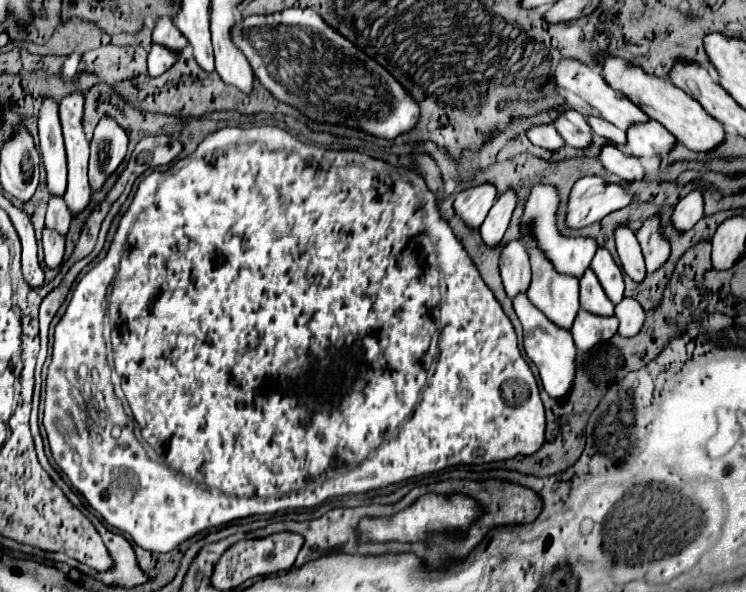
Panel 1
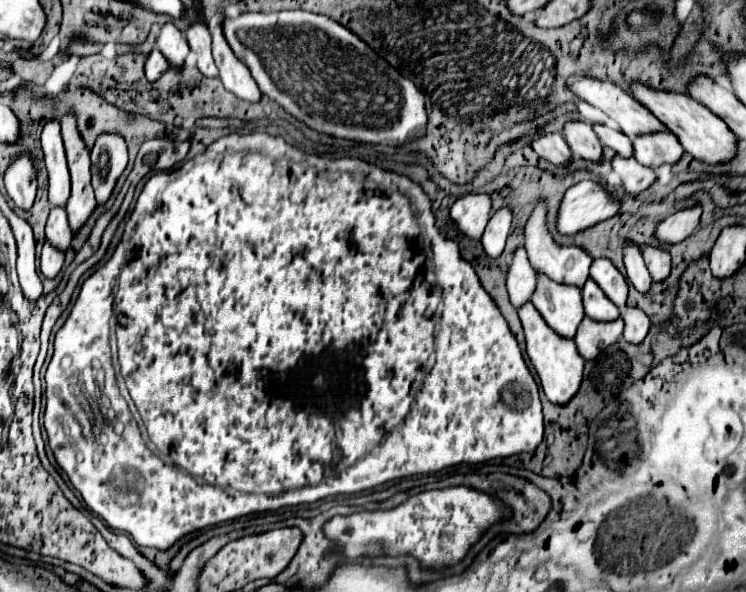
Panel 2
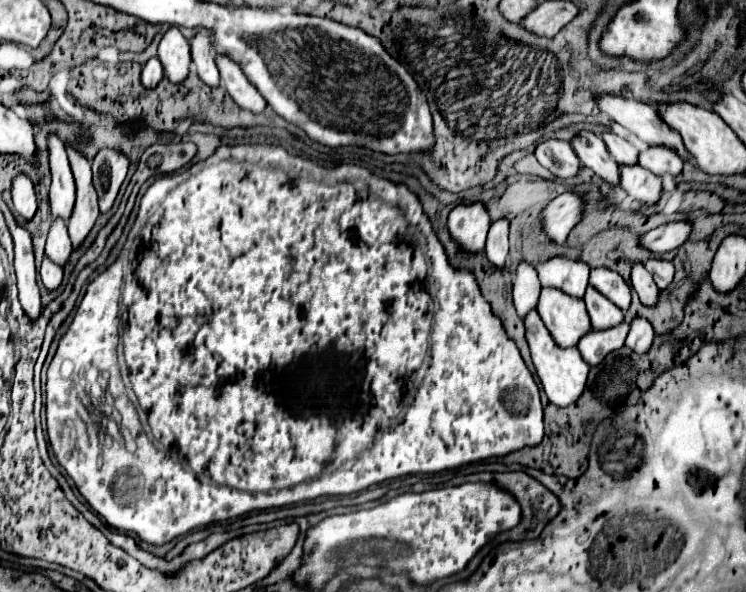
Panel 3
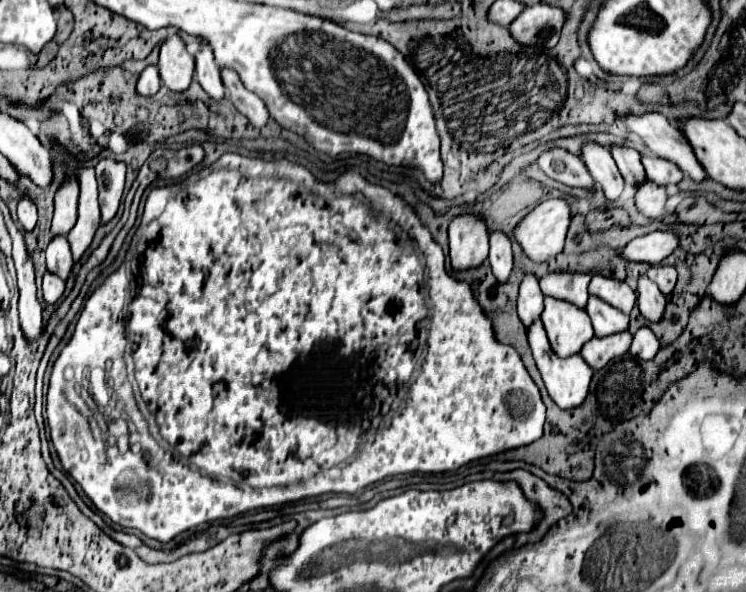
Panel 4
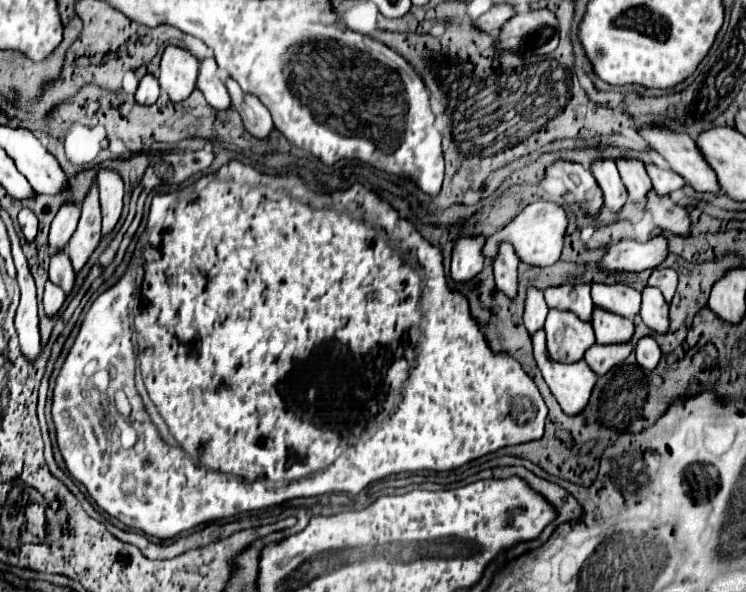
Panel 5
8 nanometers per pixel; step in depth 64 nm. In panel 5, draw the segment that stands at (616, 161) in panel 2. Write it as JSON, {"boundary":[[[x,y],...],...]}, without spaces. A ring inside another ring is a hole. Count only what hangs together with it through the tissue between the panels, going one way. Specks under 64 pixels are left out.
{"boundary":[[[650,190],[646,194],[644,210],[652,216],[654,224],[660,226],[662,230],[670,230],[670,232],[680,234],[680,236],[688,236],[690,234],[688,212],[682,206],[674,204],[670,200],[670,196],[656,196],[656,192]]]}

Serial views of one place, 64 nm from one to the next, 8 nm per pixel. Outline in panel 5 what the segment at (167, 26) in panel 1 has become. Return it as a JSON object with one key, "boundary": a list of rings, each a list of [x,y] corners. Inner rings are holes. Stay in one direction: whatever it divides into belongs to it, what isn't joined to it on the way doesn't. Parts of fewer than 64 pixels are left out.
{"boundary":[[[168,44],[162,52],[158,80],[160,88],[170,96],[172,102],[180,102],[190,96],[196,88],[200,62],[184,48],[176,44]]]}

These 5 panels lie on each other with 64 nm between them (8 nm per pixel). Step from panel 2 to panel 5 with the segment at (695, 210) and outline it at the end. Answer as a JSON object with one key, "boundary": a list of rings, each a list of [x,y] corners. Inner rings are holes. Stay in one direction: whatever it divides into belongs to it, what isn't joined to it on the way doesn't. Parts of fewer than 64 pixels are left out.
{"boundary":[[[654,236],[648,242],[620,240],[610,246],[606,256],[598,262],[598,268],[608,272],[640,272],[656,268],[668,256],[668,240]]]}

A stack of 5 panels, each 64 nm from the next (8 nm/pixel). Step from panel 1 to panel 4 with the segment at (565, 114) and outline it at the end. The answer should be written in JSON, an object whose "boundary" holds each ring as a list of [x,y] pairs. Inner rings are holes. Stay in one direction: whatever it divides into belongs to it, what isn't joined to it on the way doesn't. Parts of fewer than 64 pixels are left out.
{"boundary":[[[592,140],[582,144],[580,156],[590,172],[590,176],[594,178],[594,182],[598,186],[602,186],[606,198],[610,202],[616,202],[624,190],[624,178],[618,172],[618,166],[610,154],[610,150],[606,146],[600,146]]]}

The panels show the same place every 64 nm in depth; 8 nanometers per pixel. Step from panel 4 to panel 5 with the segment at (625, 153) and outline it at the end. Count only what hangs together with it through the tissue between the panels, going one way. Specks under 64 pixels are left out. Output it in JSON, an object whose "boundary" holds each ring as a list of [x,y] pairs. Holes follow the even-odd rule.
{"boundary":[[[618,158],[616,160],[618,164],[618,170],[620,170],[620,176],[622,176],[622,182],[630,194],[630,200],[636,202],[640,208],[642,208],[642,202],[644,202],[644,196],[646,192],[652,188],[650,184],[650,178],[644,170],[644,164],[636,158]]]}

